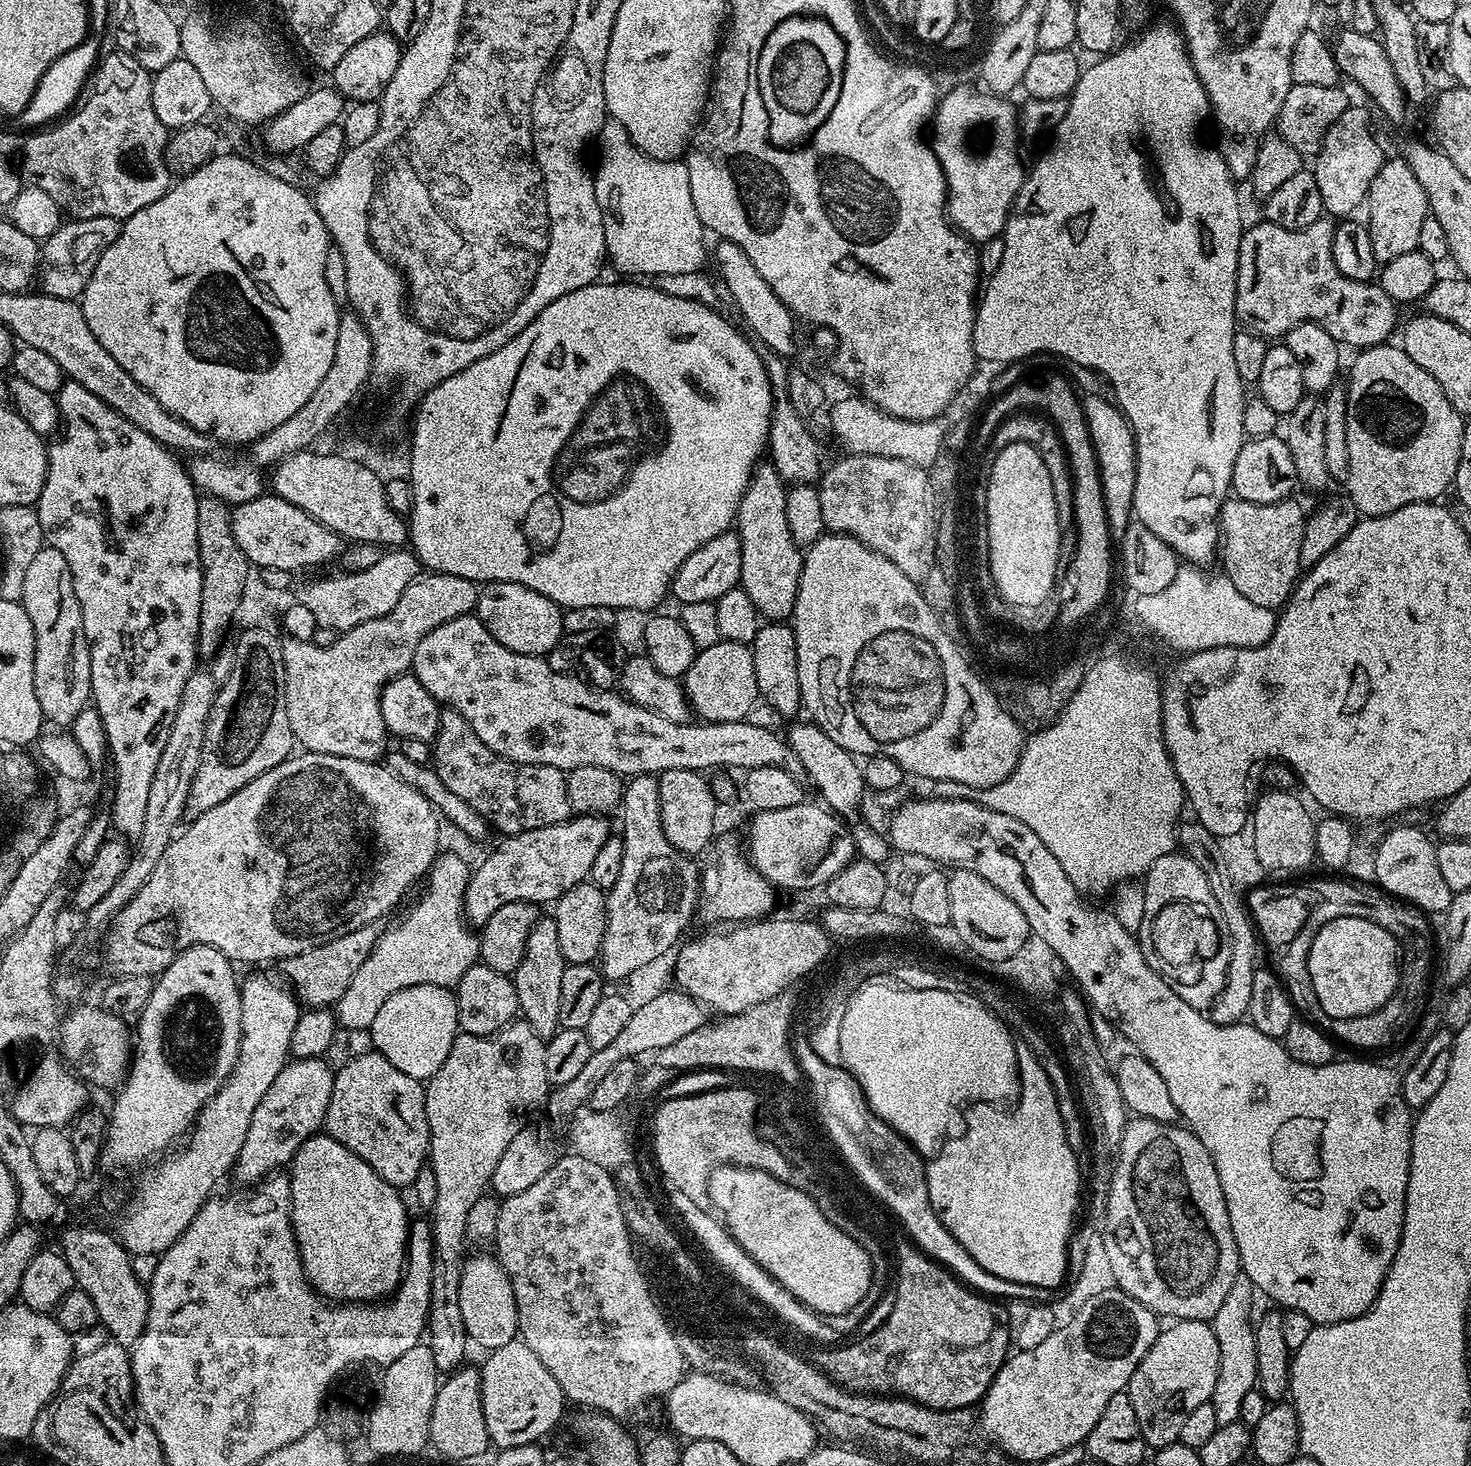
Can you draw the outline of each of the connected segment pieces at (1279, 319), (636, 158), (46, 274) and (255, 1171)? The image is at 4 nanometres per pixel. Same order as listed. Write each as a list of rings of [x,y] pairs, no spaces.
[[[1322,218],[1302,230],[1286,230],[1267,222],[1259,222],[1245,231],[1238,250],[1238,274],[1236,275],[1236,319],[1245,329],[1257,332],[1265,338],[1283,338],[1294,326],[1317,324],[1334,338],[1337,344],[1363,350],[1383,344],[1396,328],[1398,305],[1391,300],[1379,283],[1346,278],[1332,257],[1334,224]]]
[[[605,119],[598,133],[598,145],[600,144],[600,161],[594,164],[594,179],[596,181],[596,197],[598,206],[604,215],[604,233],[606,234],[606,246],[604,247],[607,259],[612,259],[612,264],[620,272],[625,272],[628,278],[648,278],[644,276],[688,276],[696,272],[704,264],[704,236],[706,229],[698,218],[698,210],[694,210],[694,198],[690,198],[690,174],[687,163],[680,160],[659,160],[650,158],[637,146],[626,134],[626,130],[617,120]]]
[[[109,216],[85,220],[72,218],[61,223],[60,227],[43,241],[40,249],[38,284],[41,284],[39,287],[43,295],[67,300],[83,297],[90,282],[90,274],[94,274],[94,266],[98,266],[98,258],[102,258],[106,246],[110,246],[110,242],[118,238],[120,226],[121,221]]]
[[[310,1058],[309,1060],[293,1059],[274,1078],[274,1086],[266,1090],[266,1098],[258,1102],[258,1110],[254,1110],[254,1118],[250,1118],[250,1130],[246,1130],[246,1142],[242,1142],[242,1150],[236,1159],[234,1176],[241,1180],[241,1185],[251,1186],[260,1183],[265,1176],[273,1175],[283,1166],[291,1165],[294,1154],[302,1146],[302,1142],[317,1135],[324,1127],[326,1110],[330,1106],[332,1093],[333,1065],[324,1058]]]

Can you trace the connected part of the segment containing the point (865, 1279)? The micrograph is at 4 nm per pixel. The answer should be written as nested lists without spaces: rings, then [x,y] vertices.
[[[733,1167],[728,1176],[732,1185],[728,1188],[728,1205],[722,1211],[728,1225],[728,1232],[766,1270],[777,1280],[799,1304],[809,1312],[821,1317],[839,1318],[846,1315],[870,1290],[872,1278],[872,1260],[862,1245],[854,1240],[843,1228],[834,1226],[828,1220],[828,1213],[819,1209],[802,1190],[795,1189],[783,1180],[774,1178],[757,1168]]]

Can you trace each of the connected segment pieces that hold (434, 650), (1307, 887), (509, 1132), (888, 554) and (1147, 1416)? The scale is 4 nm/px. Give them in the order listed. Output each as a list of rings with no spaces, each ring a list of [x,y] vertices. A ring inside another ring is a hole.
[[[474,614],[459,616],[430,630],[430,634],[418,642],[418,650],[414,650],[410,672],[426,686],[437,704],[462,714],[462,718],[470,722],[474,734],[490,746],[492,753],[510,762],[554,766],[565,774],[578,766],[606,766],[606,770],[614,770],[625,778],[666,770],[694,770],[704,774],[707,768],[747,770],[758,766],[778,766],[797,778],[805,775],[802,762],[781,733],[779,736],[748,720],[717,724],[669,722],[662,714],[638,706],[619,691],[594,688],[587,679],[567,671],[555,672],[545,657],[506,650],[506,646],[495,640]]]
[[[1304,880],[1301,884],[1272,884],[1253,888],[1247,893],[1246,907],[1255,923],[1263,951],[1268,951],[1270,964],[1280,964],[1280,960],[1300,960],[1300,952],[1310,954],[1310,946],[1314,942],[1314,934],[1326,926],[1326,922],[1334,922],[1334,918],[1366,918],[1366,922],[1374,922],[1374,926],[1382,926],[1400,945],[1400,985],[1396,992],[1384,1005],[1370,1014],[1362,1014],[1354,1018],[1342,1018],[1332,1021],[1331,1035],[1341,1045],[1348,1048],[1361,1048],[1361,1053],[1372,1054],[1375,1048],[1384,1048],[1408,1023],[1413,1023],[1416,1011],[1420,1008],[1420,999],[1428,988],[1428,975],[1432,972],[1432,944],[1428,939],[1432,936],[1432,928],[1428,925],[1429,917],[1413,904],[1397,900],[1389,896],[1383,888],[1375,883],[1355,884],[1352,880]]]
[[[513,1022],[493,1036],[475,1036],[460,1032],[450,1046],[450,1054],[442,1066],[424,1084],[424,1105],[428,1123],[428,1160],[432,1164],[432,1180],[436,1183],[436,1201],[432,1204],[430,1227],[432,1229],[432,1277],[430,1278],[430,1310],[426,1343],[434,1354],[437,1373],[456,1371],[465,1363],[464,1355],[470,1349],[468,1331],[462,1322],[462,1306],[458,1302],[458,1290],[462,1286],[466,1259],[466,1222],[474,1202],[489,1191],[494,1166],[502,1159],[506,1146],[510,1146],[514,1134],[525,1127],[528,1112],[543,1105],[550,1095],[550,1083],[546,1070],[545,1041],[541,1040],[530,1025]]]
[[[851,454],[841,455],[841,460],[836,460],[832,465],[823,469],[822,475],[818,480],[820,490],[819,498],[822,501],[822,522],[825,529],[832,534],[843,534],[853,536],[856,540],[861,540],[864,545],[871,548],[873,552],[882,554],[886,558],[890,558],[890,562],[894,562],[894,566],[898,566],[898,570],[902,570],[902,574],[906,574],[906,578],[917,582],[923,582],[927,575],[930,574],[932,568],[937,564],[937,547],[936,547],[936,530],[938,515],[938,495],[934,487],[929,469],[919,468],[910,462],[902,462],[902,458],[882,458],[874,454]]]
[[[1177,1320],[1169,1325],[1141,1358],[1126,1389],[1134,1402],[1144,1443],[1152,1450],[1179,1441],[1186,1418],[1197,1406],[1209,1403],[1219,1374],[1218,1340],[1211,1323]]]

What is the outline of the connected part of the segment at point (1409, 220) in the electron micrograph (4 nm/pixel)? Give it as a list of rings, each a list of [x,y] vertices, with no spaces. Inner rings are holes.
[[[1402,158],[1385,159],[1378,170],[1374,182],[1370,182],[1370,190],[1366,201],[1368,208],[1368,233],[1370,246],[1374,246],[1374,258],[1377,265],[1389,264],[1402,254],[1410,254],[1418,249],[1418,234],[1422,222],[1428,217],[1428,199],[1426,190],[1418,178],[1414,178],[1414,170]]]

